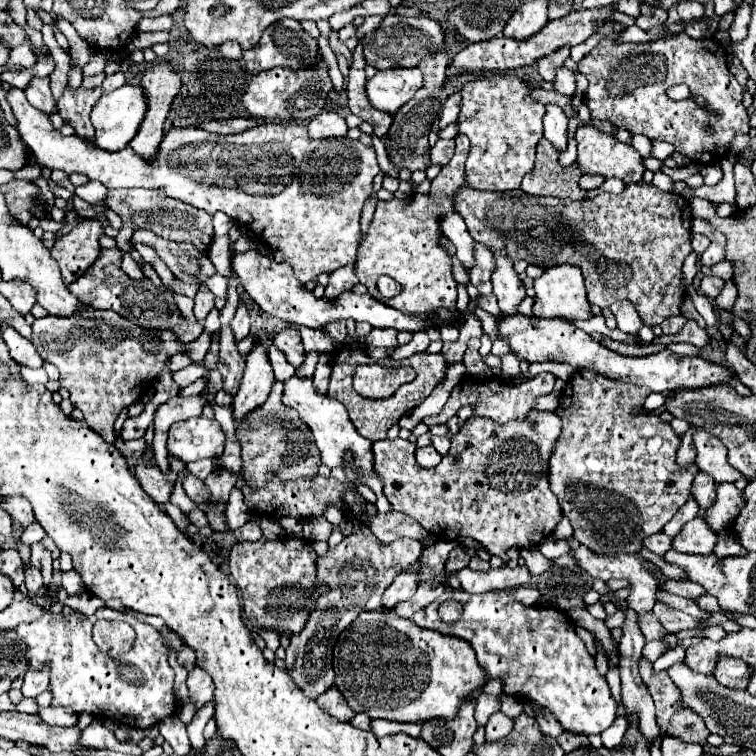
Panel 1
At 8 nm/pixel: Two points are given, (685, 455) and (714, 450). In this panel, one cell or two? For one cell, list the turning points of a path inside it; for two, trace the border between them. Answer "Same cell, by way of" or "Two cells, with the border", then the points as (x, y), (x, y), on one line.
Two cells, with the border (695, 463), (696, 449), (694, 449), (693, 434), (696, 434), (698, 427)

